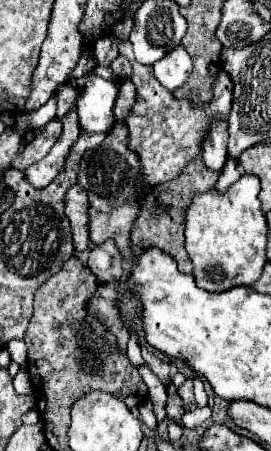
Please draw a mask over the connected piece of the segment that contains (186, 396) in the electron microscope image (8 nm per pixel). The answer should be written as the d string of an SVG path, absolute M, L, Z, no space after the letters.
M186 377L184 384L178 389L178 395L183 402L183 408L186 412L197 408L193 393L193 379Z

